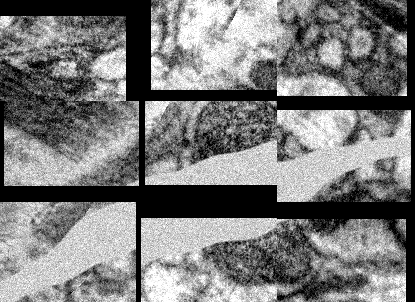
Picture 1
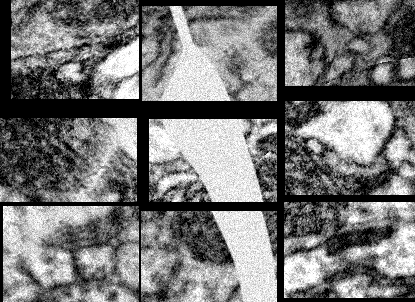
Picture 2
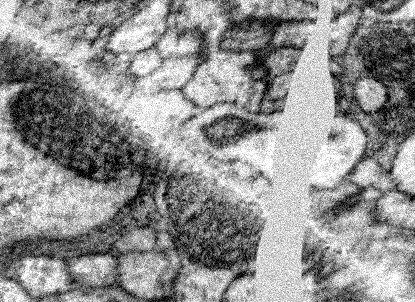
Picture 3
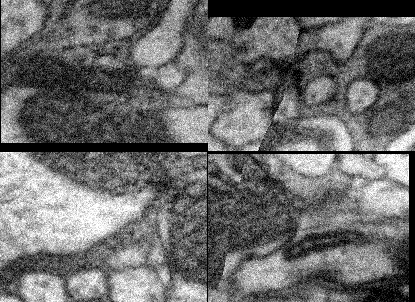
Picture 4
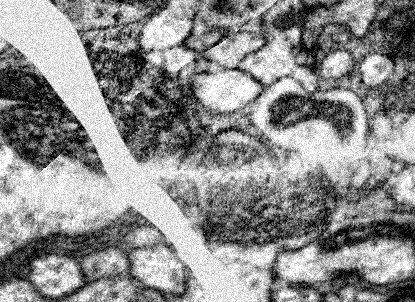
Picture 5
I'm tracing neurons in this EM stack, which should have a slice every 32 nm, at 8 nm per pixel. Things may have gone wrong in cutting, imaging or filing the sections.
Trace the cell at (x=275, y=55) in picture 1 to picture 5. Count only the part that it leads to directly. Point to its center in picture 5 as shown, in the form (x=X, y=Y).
(x=330, y=129)

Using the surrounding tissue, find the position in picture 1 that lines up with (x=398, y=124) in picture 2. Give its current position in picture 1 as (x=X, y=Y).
(x=363, y=123)

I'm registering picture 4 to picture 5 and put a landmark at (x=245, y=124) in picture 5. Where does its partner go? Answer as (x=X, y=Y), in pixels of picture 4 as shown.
(x=212, y=170)

